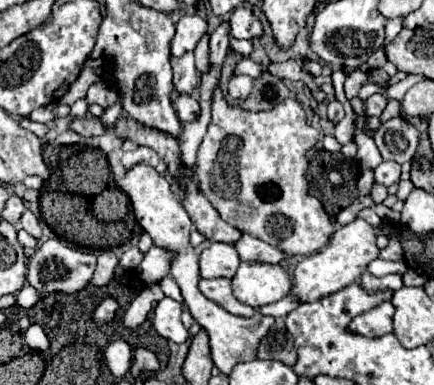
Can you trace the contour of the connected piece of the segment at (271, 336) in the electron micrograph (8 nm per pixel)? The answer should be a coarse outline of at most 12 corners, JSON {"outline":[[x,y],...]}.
{"outline":[[274,326],[258,346],[260,360],[294,366],[298,356],[288,330]]}

